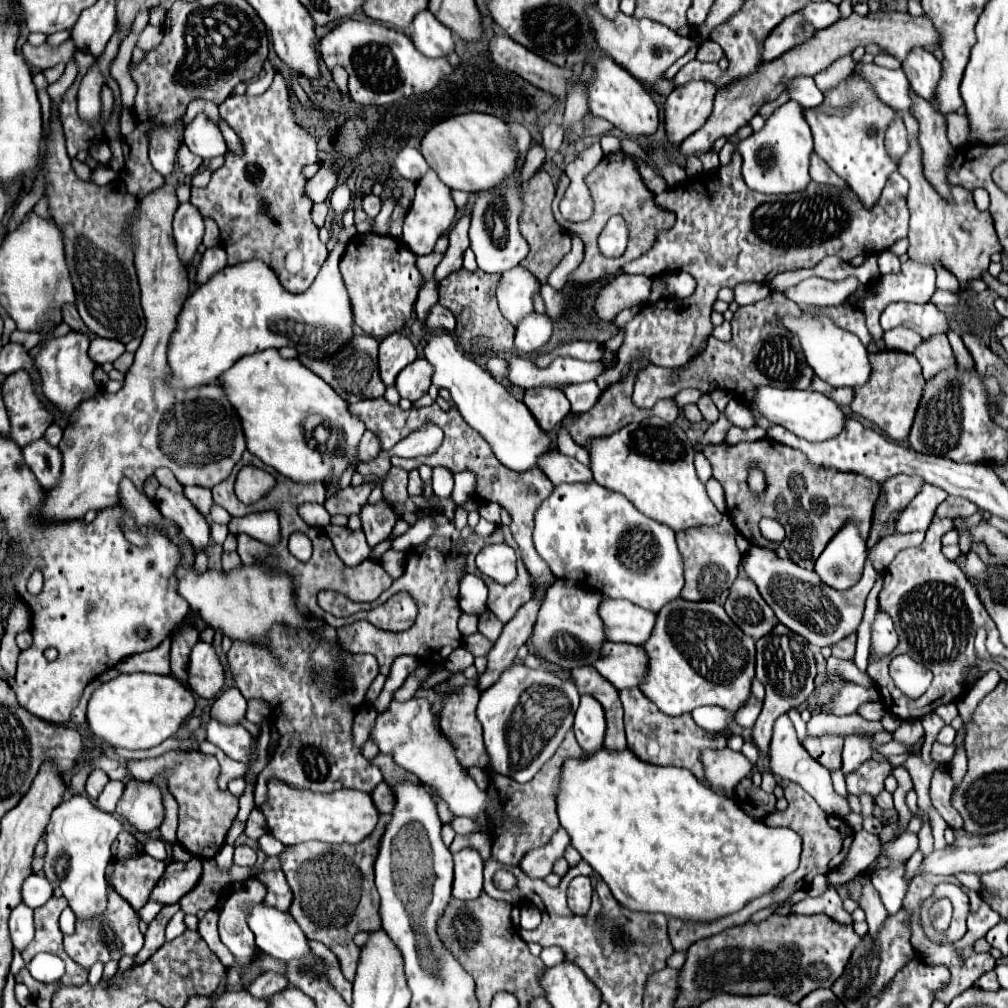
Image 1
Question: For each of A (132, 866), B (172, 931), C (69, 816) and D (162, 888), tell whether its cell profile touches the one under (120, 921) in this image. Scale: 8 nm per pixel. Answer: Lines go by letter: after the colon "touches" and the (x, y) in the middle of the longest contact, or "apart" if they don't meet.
A: touches (121, 895)
B: apart
C: touches (102, 912)
D: apart

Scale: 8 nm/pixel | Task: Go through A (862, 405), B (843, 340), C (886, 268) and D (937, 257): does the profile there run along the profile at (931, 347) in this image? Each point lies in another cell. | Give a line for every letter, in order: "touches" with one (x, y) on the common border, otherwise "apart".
A: touches (921, 367)
B: apart
C: apart
D: apart

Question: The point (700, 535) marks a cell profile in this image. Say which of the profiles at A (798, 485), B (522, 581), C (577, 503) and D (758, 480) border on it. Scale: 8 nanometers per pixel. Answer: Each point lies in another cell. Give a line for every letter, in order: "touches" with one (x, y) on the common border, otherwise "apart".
A: touches (732, 521)
B: apart
C: touches (682, 563)
D: apart

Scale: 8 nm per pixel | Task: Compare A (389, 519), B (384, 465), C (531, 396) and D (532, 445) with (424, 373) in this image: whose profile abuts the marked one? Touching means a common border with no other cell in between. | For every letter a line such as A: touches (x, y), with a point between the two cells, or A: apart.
A: apart
B: apart
C: apart
D: touches (431, 366)

